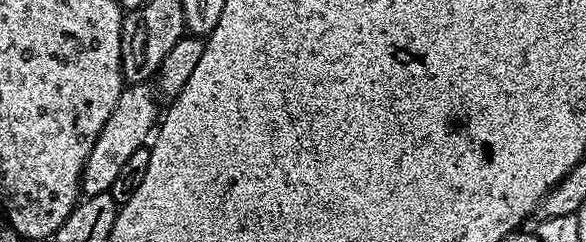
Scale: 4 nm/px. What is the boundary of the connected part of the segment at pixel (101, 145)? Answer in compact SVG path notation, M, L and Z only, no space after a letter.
M151 84L128 85L124 88L118 99L118 107L114 107L110 119L106 119L106 127L102 127L84 164L84 174L80 177L84 197L109 192L114 178L121 173L122 166L130 160L130 155L149 144L162 113L161 106L156 106L156 99L158 100L158 93Z

